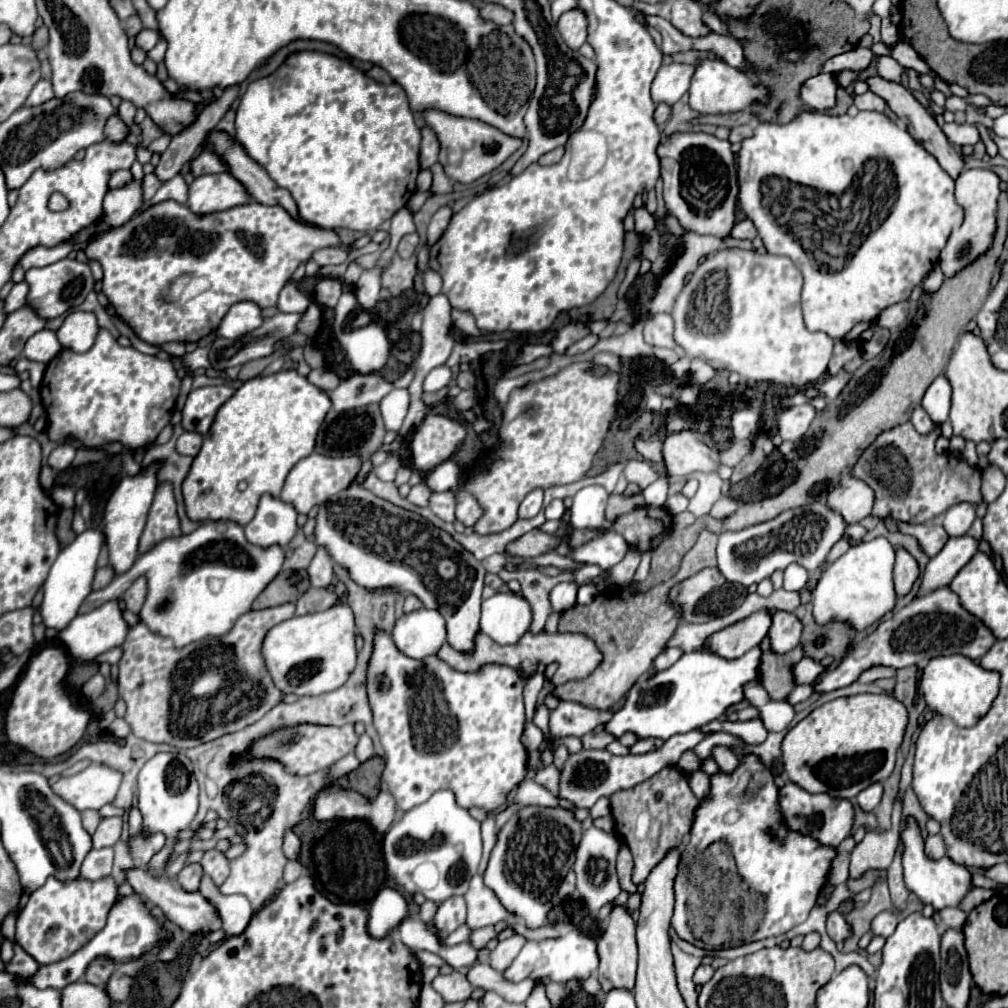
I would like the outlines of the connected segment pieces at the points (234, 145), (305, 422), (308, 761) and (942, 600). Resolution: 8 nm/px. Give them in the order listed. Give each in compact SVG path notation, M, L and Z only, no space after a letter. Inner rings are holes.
M213 131L209 135L209 143L221 155L221 159L229 165L231 175L247 189L247 193L251 195L253 201L263 203L263 205L279 205L293 219L297 219L299 223L305 223L297 213L297 203L291 197L291 193L287 189L279 187L267 175L267 171L243 151L243 147L233 137L229 137L227 133Z
M283 369L273 375L253 377L245 381L231 399L227 399L215 419L213 425L203 439L201 451L195 457L187 479L183 481L183 499L189 519L193 521L235 521L239 525L247 525L257 509L259 497L269 493L279 497L285 477L293 469L293 465L311 455L315 449L315 439L321 423L325 421L327 411L331 409L331 399L325 391L309 383L305 375L299 375L297 369Z
M301 723L297 727L281 727L273 731L273 735L265 735L265 739L257 739L253 747L249 747L247 759L277 759L291 775L311 775L319 769L325 769L351 753L357 745L357 735L353 725L313 725Z
M941 587L925 597L913 599L907 607L893 613L893 617L879 621L875 631L863 637L839 667L829 669L813 687L797 685L789 693L789 697L785 697L785 701L795 705L801 701L807 701L811 693L829 693L829 691L847 687L855 683L863 671L875 665L903 669L909 665L927 663L929 659L939 657L939 655L953 655L953 653L965 655L969 659L979 659L991 649L995 641L997 639L989 631L989 627L981 623L975 615L971 615L967 609L963 609L963 605L959 603L959 597L949 587Z

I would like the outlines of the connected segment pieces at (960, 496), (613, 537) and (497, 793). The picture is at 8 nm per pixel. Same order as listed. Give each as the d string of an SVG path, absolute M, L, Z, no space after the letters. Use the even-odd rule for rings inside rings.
M903 423L895 429L889 429L885 433L881 433L873 445L869 449L865 449L865 453L861 455L861 459L857 461L857 465L853 467L853 475L867 481L873 491L875 491L875 507L873 507L873 515L885 519L889 513L893 515L895 521L905 521L905 523L925 523L929 519L935 519L937 515L945 513L951 505L957 503L973 503L977 505L981 501L981 471L977 467L971 467L963 457L955 457L955 455L947 455L947 461L943 459L943 455L935 453L935 441L941 435L941 425L935 425L933 431L929 431L929 435L921 435L915 431L915 427L911 423Z
M605 531L603 537L593 539L591 543L585 543L573 549L571 557L581 563L593 563L603 569L609 569L617 565L625 557L627 551L629 551L629 545L625 543L621 535L617 535L615 531Z
M377 629L367 671L367 699L373 711L373 725L385 749L383 781L403 811L425 803L439 789L451 789L461 807L479 807L493 813L507 803L511 789L527 775L527 749L521 743L525 729L523 681L513 667L487 663L471 673L453 671L437 655L425 659L403 655L395 647L391 633Z

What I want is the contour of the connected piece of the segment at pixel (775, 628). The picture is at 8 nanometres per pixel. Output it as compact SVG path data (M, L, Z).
M787 611L773 613L769 637L771 637L771 649L775 653L787 653L787 651L795 649L799 645L799 637L801 637L799 619Z

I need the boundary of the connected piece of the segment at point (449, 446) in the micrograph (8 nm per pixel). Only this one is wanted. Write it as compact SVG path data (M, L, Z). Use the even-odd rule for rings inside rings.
M429 413L413 433L413 467L427 475L435 465L448 460L465 437L466 430L457 421Z

